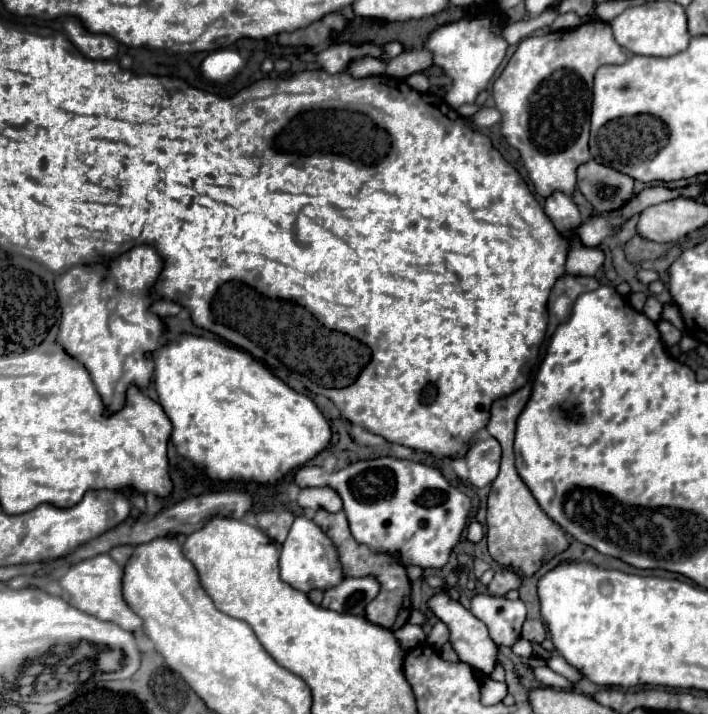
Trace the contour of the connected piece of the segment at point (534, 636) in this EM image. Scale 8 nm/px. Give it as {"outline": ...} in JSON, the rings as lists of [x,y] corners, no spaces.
{"outline":[[[537,621],[537,625],[523,625],[521,637],[535,641],[535,643],[543,643],[543,639],[547,637],[547,629],[545,629],[543,621]]]}

